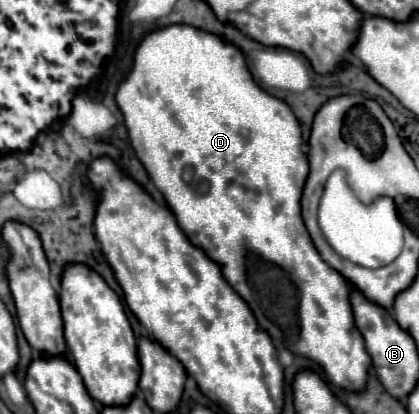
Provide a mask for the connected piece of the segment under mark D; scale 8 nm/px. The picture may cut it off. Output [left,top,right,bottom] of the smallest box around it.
[115,24,371,392]

